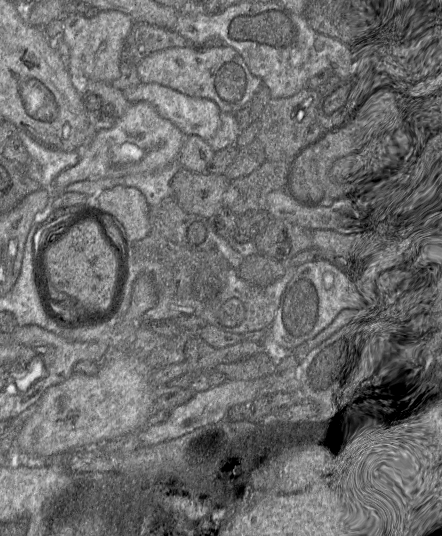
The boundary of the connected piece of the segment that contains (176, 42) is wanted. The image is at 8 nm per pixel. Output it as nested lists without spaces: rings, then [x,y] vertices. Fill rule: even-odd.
[[[135,21],[122,50],[122,60],[137,66],[148,55],[170,47],[193,45],[173,29]]]

